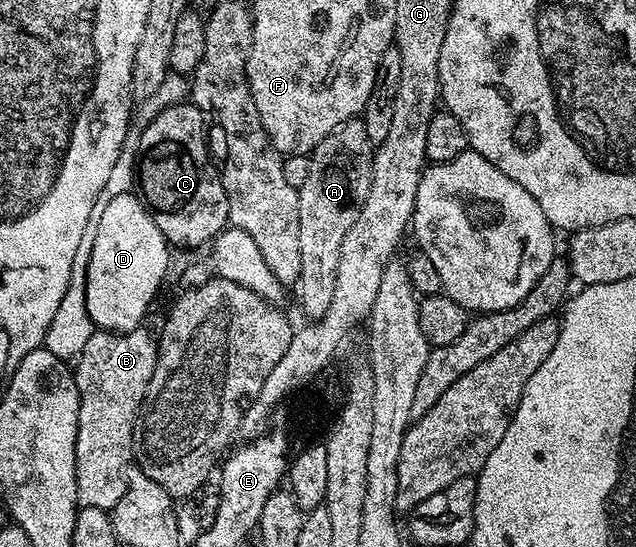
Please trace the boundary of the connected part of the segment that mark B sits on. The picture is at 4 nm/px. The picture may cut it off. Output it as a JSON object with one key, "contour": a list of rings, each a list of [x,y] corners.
{"contour":[[[97,329],[94,330],[91,341],[87,341],[87,345],[83,345],[83,353],[75,360],[75,374],[77,377],[77,388],[79,389],[79,429],[77,430],[77,440],[75,441],[75,469],[77,470],[77,502],[81,507],[94,507],[95,509],[112,512],[113,506],[119,501],[119,497],[123,497],[123,493],[125,492],[125,480],[123,476],[126,469],[130,467],[135,459],[135,428],[139,423],[141,402],[145,400],[147,385],[155,373],[157,344],[158,340],[154,336],[152,339],[145,332],[145,329],[126,331],[124,333],[114,333]]]}

